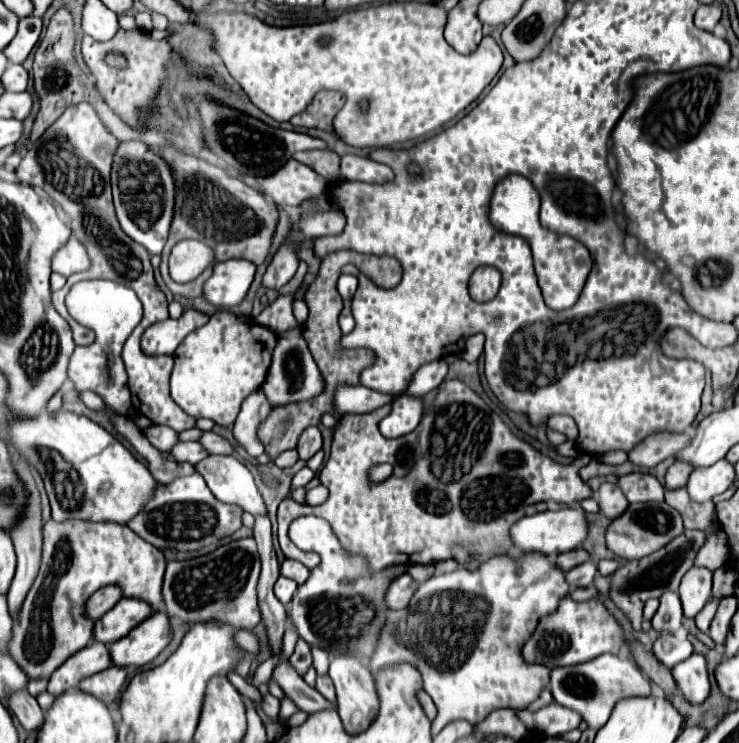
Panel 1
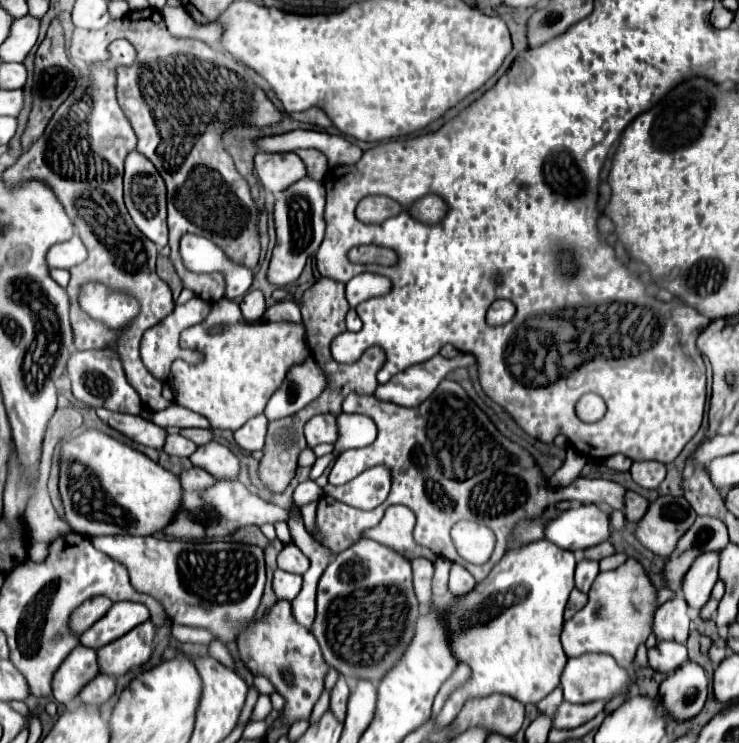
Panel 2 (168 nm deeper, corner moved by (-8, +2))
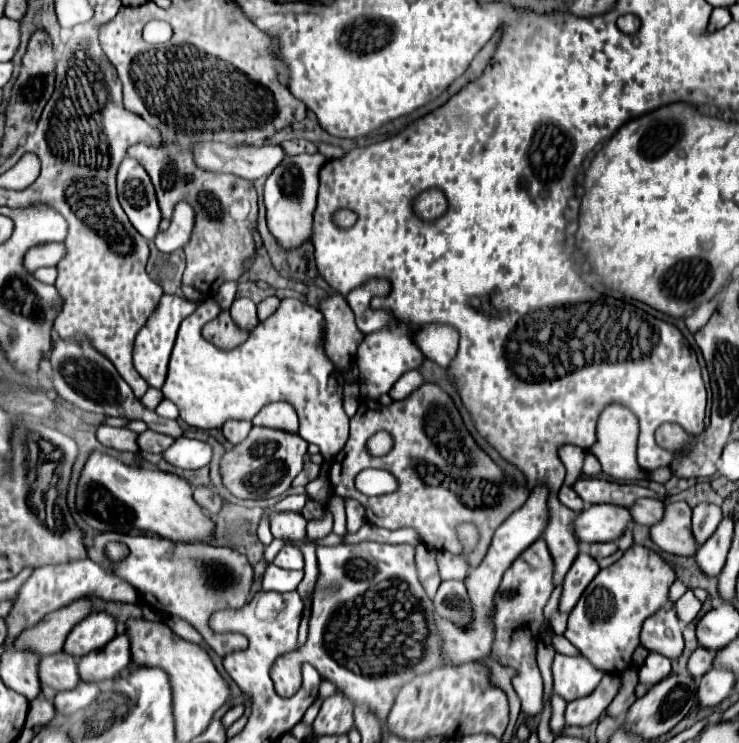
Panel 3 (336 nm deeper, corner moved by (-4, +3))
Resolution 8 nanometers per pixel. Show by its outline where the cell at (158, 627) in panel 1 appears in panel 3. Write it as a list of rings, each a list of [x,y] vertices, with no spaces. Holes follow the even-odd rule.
[[[126,634],[114,636],[104,648],[94,650],[78,660],[80,680],[84,682],[104,682],[114,678],[130,662],[130,642]]]

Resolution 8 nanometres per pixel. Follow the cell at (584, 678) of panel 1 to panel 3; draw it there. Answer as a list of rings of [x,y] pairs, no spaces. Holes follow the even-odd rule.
[[[556,654],[552,662],[552,684],[554,694],[572,702],[576,698],[588,696],[598,682],[602,680],[602,672],[594,668],[584,656],[564,656]]]

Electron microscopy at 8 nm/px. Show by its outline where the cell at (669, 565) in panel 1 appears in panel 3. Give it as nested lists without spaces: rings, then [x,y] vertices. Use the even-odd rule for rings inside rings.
[[[706,502],[698,504],[694,508],[694,516],[692,516],[692,532],[696,536],[696,542],[704,544],[714,534],[714,530],[720,524],[720,520],[722,520],[720,506],[706,504]]]

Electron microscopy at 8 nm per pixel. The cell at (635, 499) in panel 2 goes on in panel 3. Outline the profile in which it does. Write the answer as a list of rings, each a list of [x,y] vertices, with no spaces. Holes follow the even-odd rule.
[[[642,498],[638,500],[632,508],[632,518],[634,522],[638,524],[644,524],[644,526],[652,526],[652,524],[658,524],[664,516],[664,504],[660,500],[652,500],[652,498]]]

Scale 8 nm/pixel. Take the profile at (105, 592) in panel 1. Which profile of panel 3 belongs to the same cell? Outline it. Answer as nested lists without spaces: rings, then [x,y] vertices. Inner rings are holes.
[[[78,600],[70,606],[64,606],[56,612],[50,612],[36,624],[36,628],[30,628],[20,636],[20,648],[32,648],[32,652],[40,652],[40,656],[56,654],[62,650],[64,640],[68,632],[90,614],[90,602]]]

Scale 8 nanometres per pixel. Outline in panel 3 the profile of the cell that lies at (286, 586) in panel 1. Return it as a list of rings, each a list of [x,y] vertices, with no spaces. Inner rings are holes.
[[[272,564],[266,568],[266,574],[264,574],[264,590],[274,590],[274,592],[296,590],[302,576],[304,574],[300,570],[284,570]]]

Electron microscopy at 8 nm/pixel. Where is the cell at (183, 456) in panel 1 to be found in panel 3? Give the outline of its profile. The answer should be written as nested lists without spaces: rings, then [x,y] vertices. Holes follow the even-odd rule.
[[[146,430],[146,432],[138,434],[138,438],[136,438],[136,444],[138,444],[140,452],[154,452],[154,454],[160,454],[172,442],[174,442],[172,436],[166,436],[166,434],[160,434],[160,432],[152,432],[152,430]]]

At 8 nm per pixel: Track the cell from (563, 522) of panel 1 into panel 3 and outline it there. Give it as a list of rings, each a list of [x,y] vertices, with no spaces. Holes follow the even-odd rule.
[[[616,504],[586,506],[574,520],[574,532],[580,542],[614,542],[632,524],[628,508]]]

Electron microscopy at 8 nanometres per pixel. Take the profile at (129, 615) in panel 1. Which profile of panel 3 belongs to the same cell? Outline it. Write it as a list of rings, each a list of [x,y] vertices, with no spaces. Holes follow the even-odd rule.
[[[96,612],[88,614],[76,628],[72,628],[68,640],[64,642],[64,652],[70,656],[82,658],[92,650],[102,648],[116,636],[116,620],[112,614],[106,612]]]

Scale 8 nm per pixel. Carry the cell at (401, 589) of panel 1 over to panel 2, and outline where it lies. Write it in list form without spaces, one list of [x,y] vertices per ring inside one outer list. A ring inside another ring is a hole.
[[[416,557],[412,561],[412,569],[414,569],[414,593],[416,593],[416,599],[418,599],[420,605],[426,605],[432,599],[432,591],[430,591],[432,573],[434,573],[432,561],[426,559],[426,557]]]

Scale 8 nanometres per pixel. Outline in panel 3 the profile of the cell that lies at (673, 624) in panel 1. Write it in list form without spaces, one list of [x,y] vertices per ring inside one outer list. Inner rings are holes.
[[[660,610],[654,616],[650,616],[642,626],[640,644],[648,652],[656,652],[668,656],[670,660],[676,660],[684,648],[682,626],[678,622],[676,610]]]

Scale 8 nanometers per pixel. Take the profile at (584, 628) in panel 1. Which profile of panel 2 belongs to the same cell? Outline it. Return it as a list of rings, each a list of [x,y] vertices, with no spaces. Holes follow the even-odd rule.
[[[628,559],[624,565],[612,571],[598,573],[588,593],[588,603],[574,617],[564,621],[560,641],[566,657],[578,657],[584,653],[608,653],[620,665],[630,669],[638,645],[650,635],[648,621],[654,613],[654,605],[656,591],[636,559]]]

